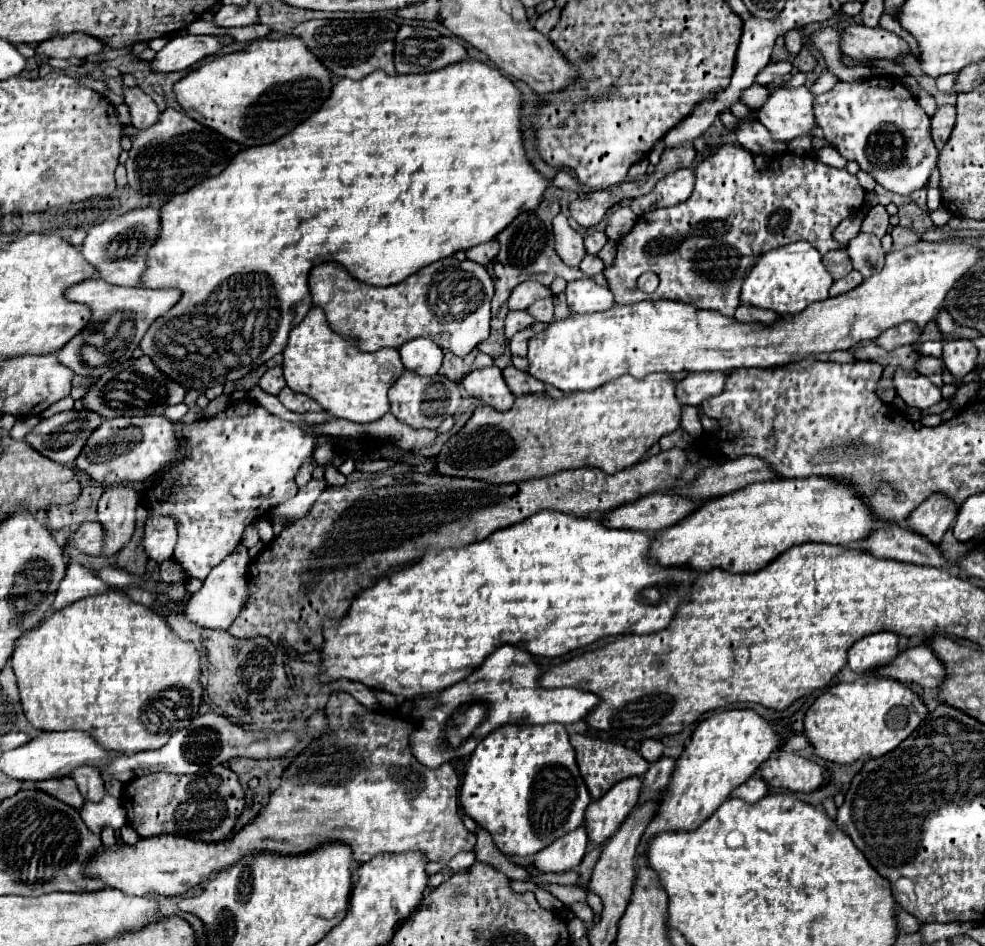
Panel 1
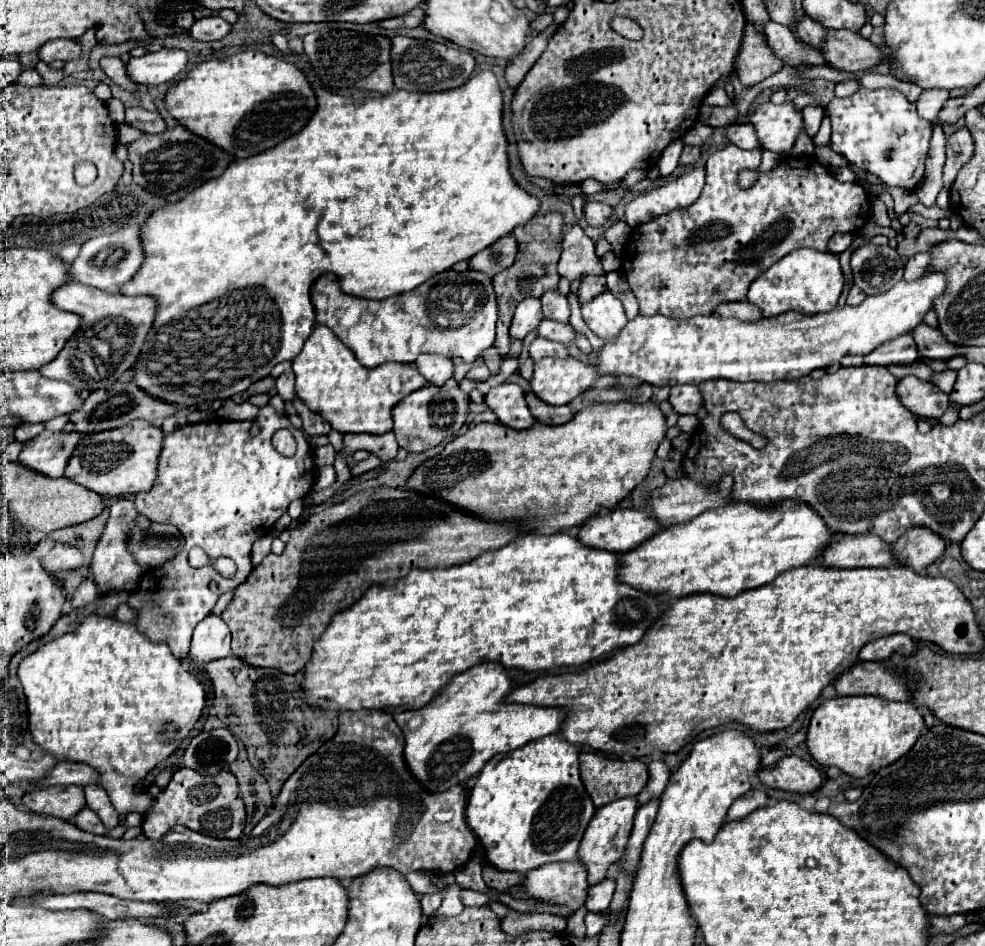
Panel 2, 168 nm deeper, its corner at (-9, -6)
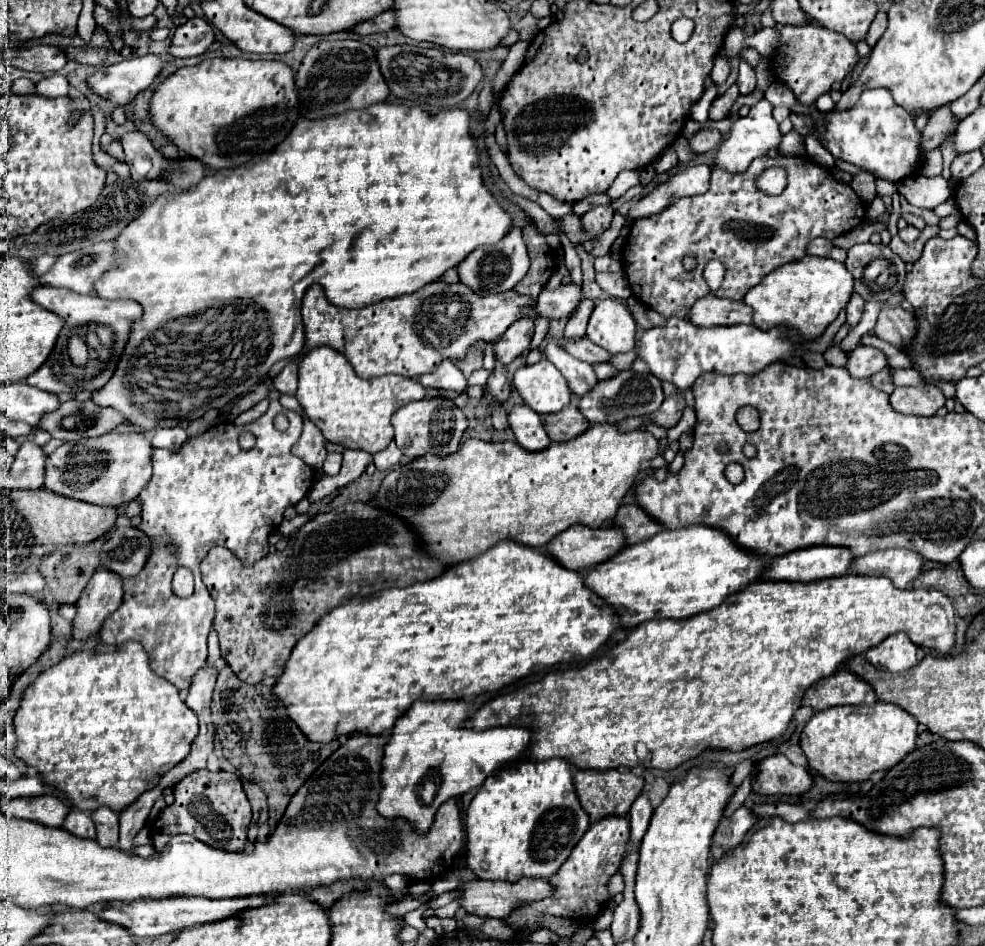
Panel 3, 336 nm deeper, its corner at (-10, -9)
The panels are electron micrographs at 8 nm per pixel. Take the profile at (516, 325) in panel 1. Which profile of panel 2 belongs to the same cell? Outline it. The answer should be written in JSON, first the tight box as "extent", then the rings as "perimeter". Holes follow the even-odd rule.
{"extent":[537,319,575,345],"perimeter":[[[543,319],[537,327],[539,335],[545,337],[545,339],[551,339],[551,341],[561,341],[563,345],[571,345],[575,341],[575,331],[569,323],[557,323],[557,321],[549,321],[549,319]]]}

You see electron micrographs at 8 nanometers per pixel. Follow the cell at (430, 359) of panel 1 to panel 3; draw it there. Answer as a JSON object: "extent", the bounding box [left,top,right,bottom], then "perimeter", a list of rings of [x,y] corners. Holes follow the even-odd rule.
{"extent":[418,360,466,392],"perimeter":[[[444,360],[442,366],[438,366],[438,370],[418,376],[418,382],[430,388],[444,388],[444,390],[458,390],[458,392],[466,388],[464,374],[450,360]]]}

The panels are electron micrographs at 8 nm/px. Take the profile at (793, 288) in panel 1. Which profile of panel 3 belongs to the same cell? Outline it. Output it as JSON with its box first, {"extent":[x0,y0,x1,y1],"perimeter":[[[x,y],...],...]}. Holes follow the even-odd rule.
{"extent":[744,254,854,334],"perimeter":[[[806,254],[798,262],[790,262],[778,270],[772,270],[772,274],[766,274],[758,286],[750,288],[744,302],[754,310],[754,324],[762,328],[786,322],[786,326],[798,326],[802,334],[822,334],[822,330],[826,330],[826,326],[848,304],[854,292],[852,286],[854,280],[842,262]]]}

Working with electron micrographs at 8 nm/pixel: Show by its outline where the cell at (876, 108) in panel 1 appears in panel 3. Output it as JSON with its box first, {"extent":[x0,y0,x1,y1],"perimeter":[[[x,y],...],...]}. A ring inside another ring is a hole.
{"extent":[826,88,922,182],"perimeter":[[[872,88],[860,94],[854,108],[840,114],[828,114],[826,122],[826,148],[834,158],[842,158],[858,168],[864,168],[882,180],[900,182],[906,176],[916,176],[920,168],[922,134],[914,124],[914,116],[894,102],[890,90]]]}

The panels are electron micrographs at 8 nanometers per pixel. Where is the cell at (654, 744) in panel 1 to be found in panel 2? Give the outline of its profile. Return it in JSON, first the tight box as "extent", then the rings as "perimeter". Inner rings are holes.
{"extent":[637,761,669,807],"perimeter":[[[653,761],[649,765],[649,783],[645,785],[645,789],[637,795],[637,803],[641,807],[641,803],[645,803],[645,799],[653,799],[653,795],[661,795],[663,789],[667,787],[669,783],[669,769],[663,761]]]}

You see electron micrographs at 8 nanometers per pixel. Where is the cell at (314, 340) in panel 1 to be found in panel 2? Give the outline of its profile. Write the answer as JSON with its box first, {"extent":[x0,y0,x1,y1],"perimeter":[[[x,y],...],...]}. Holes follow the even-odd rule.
{"extent":[293,325,427,435],"perimeter":[[[317,325],[305,341],[301,353],[293,359],[297,377],[297,399],[311,411],[317,411],[339,433],[381,435],[393,429],[391,409],[397,401],[427,385],[413,365],[385,363],[375,369],[361,367],[353,351],[347,349],[329,327]]]}

